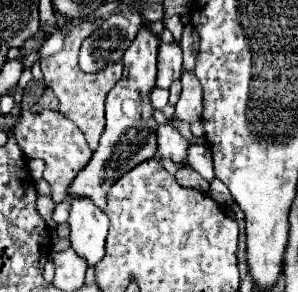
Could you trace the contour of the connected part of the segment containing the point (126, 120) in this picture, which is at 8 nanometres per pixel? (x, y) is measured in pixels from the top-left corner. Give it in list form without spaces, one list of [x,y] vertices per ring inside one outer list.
[[[144,26],[130,44],[130,48],[125,51],[122,58],[124,62],[122,80],[106,96],[106,128],[104,134],[100,136],[100,146],[90,158],[88,166],[72,180],[70,186],[72,196],[88,196],[96,202],[96,206],[104,208],[110,186],[128,170],[156,154],[158,122],[152,116],[154,108],[150,104],[150,92],[156,86],[158,46],[160,38],[148,26]]]

